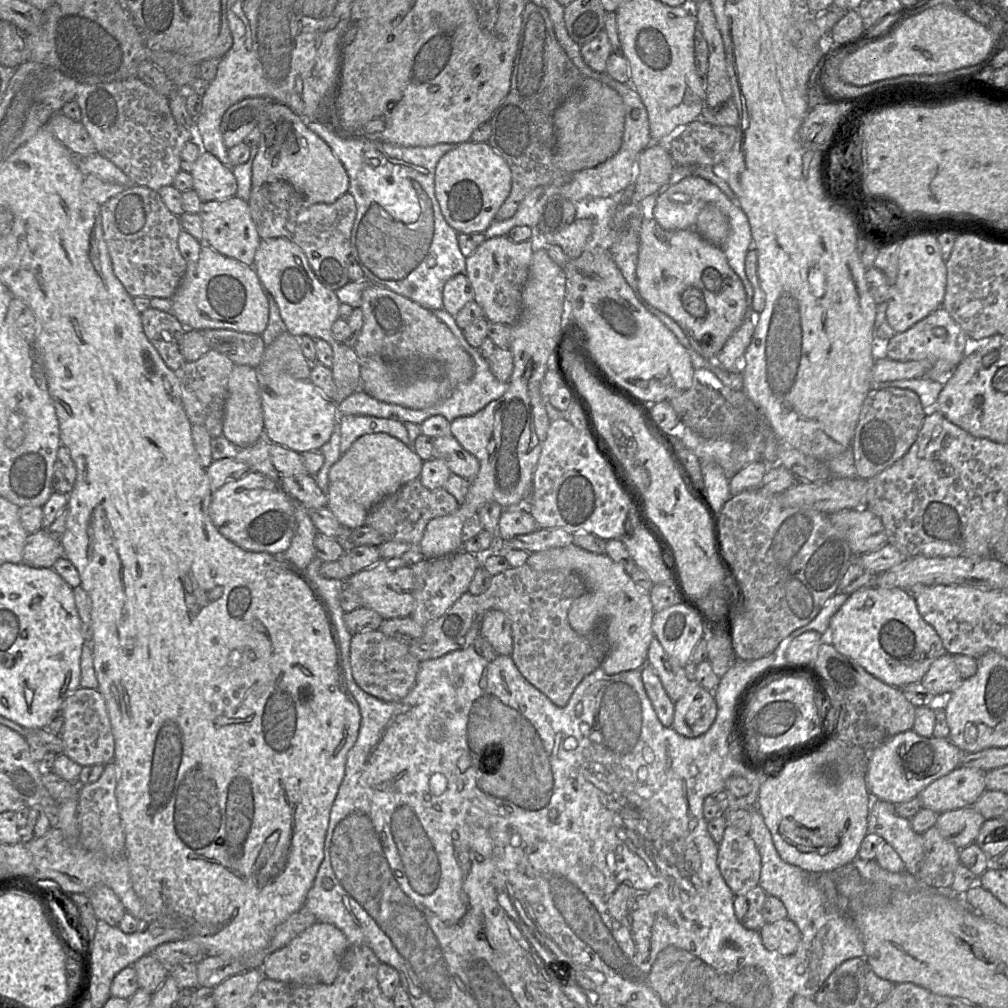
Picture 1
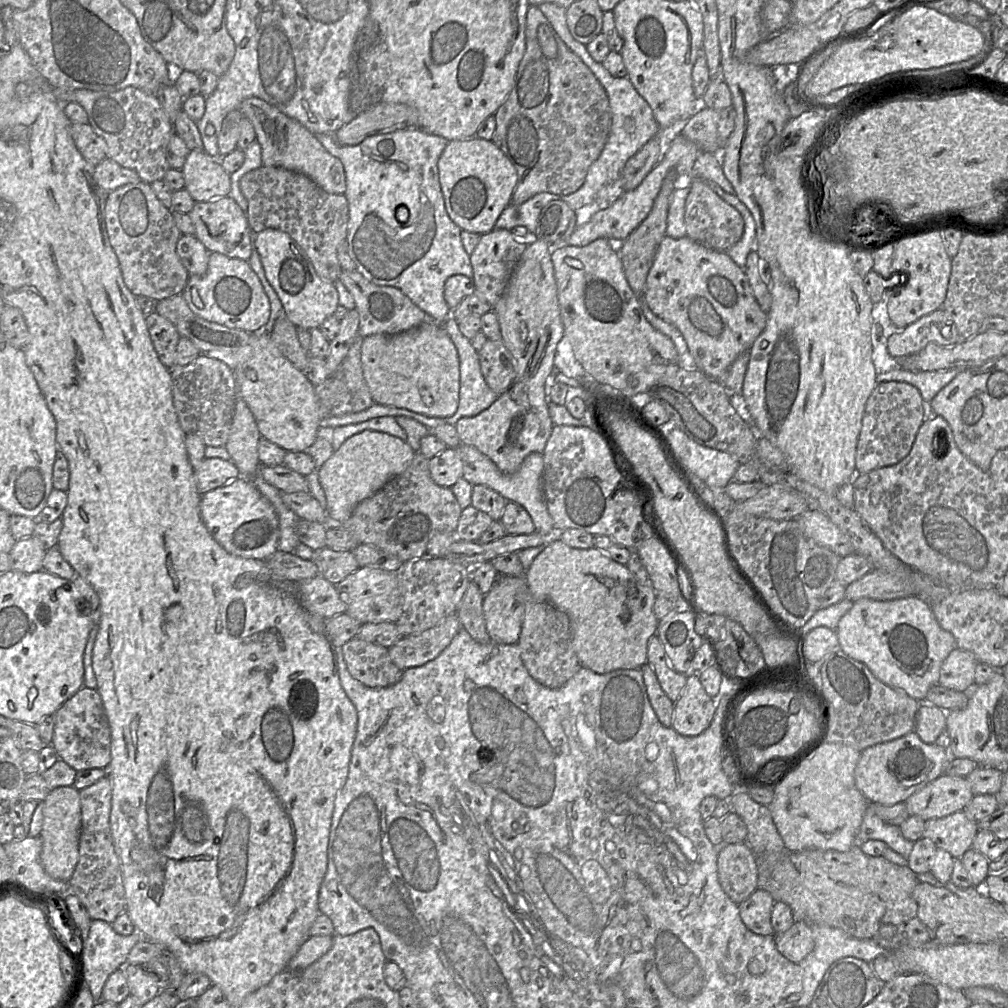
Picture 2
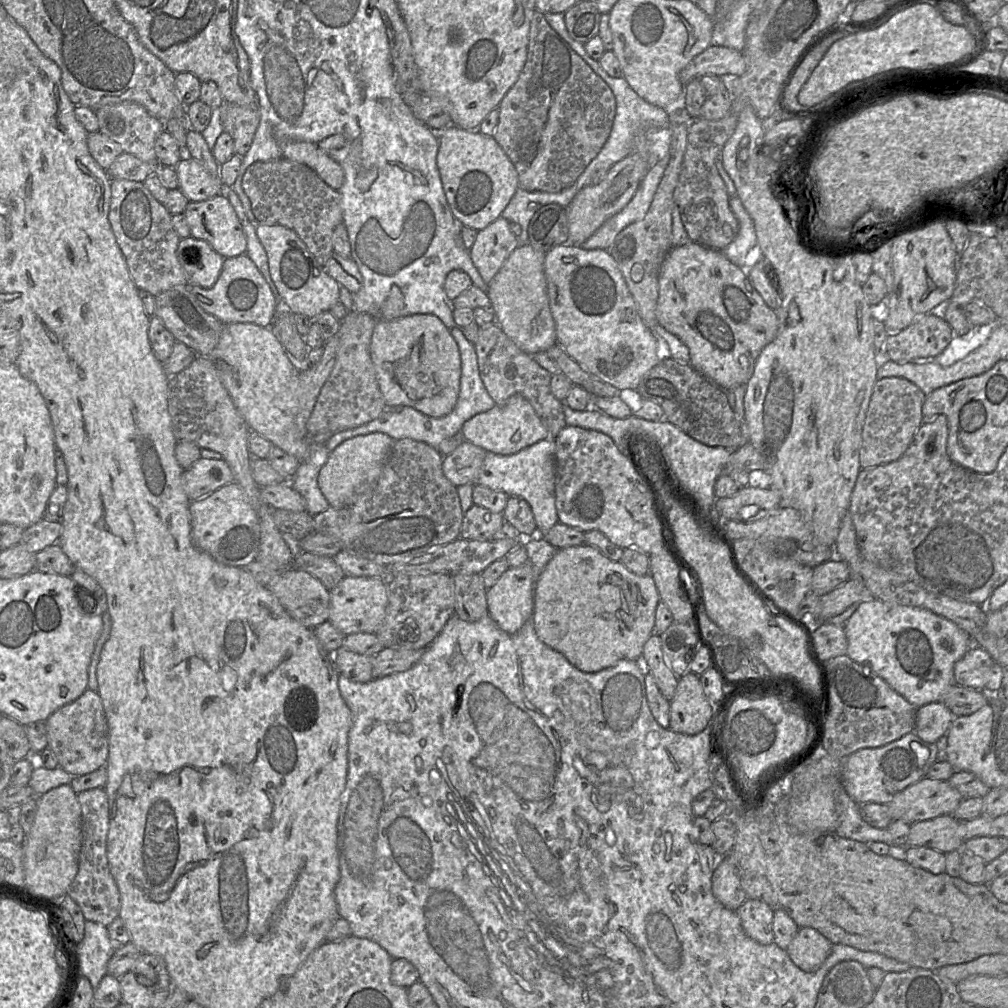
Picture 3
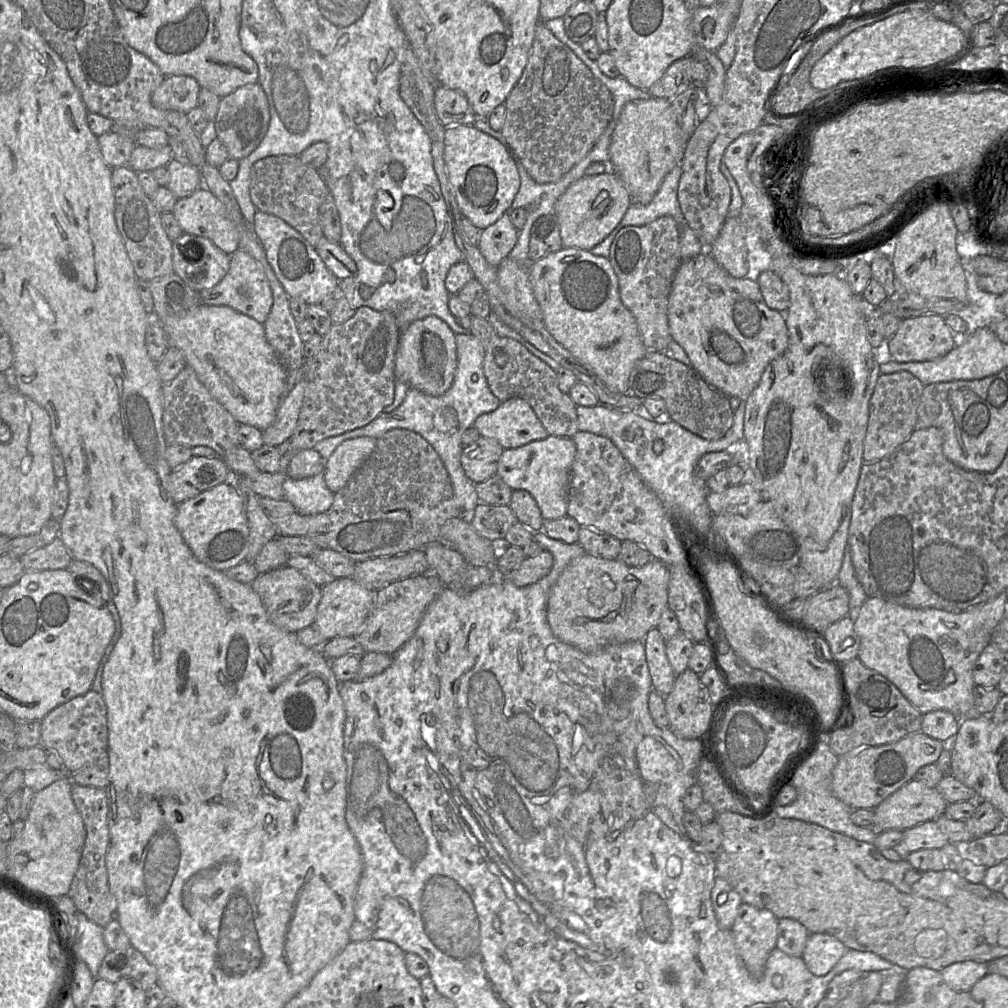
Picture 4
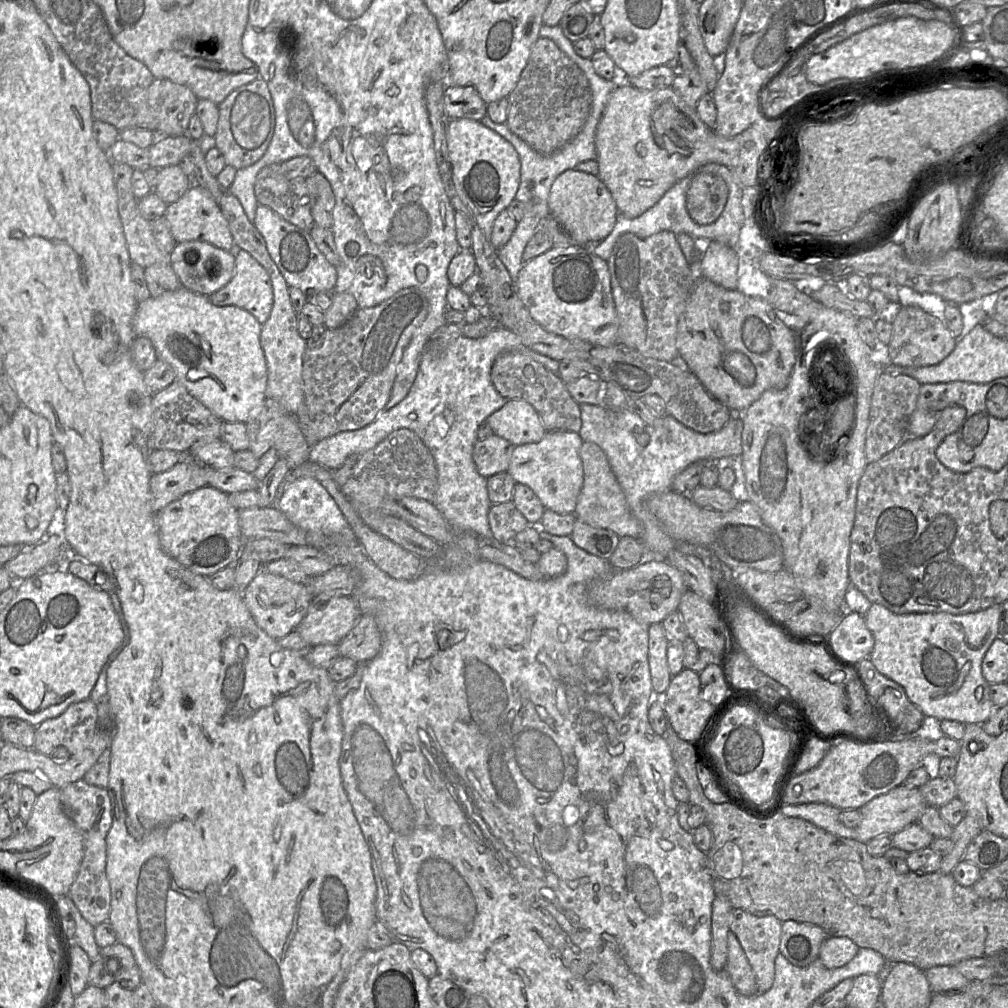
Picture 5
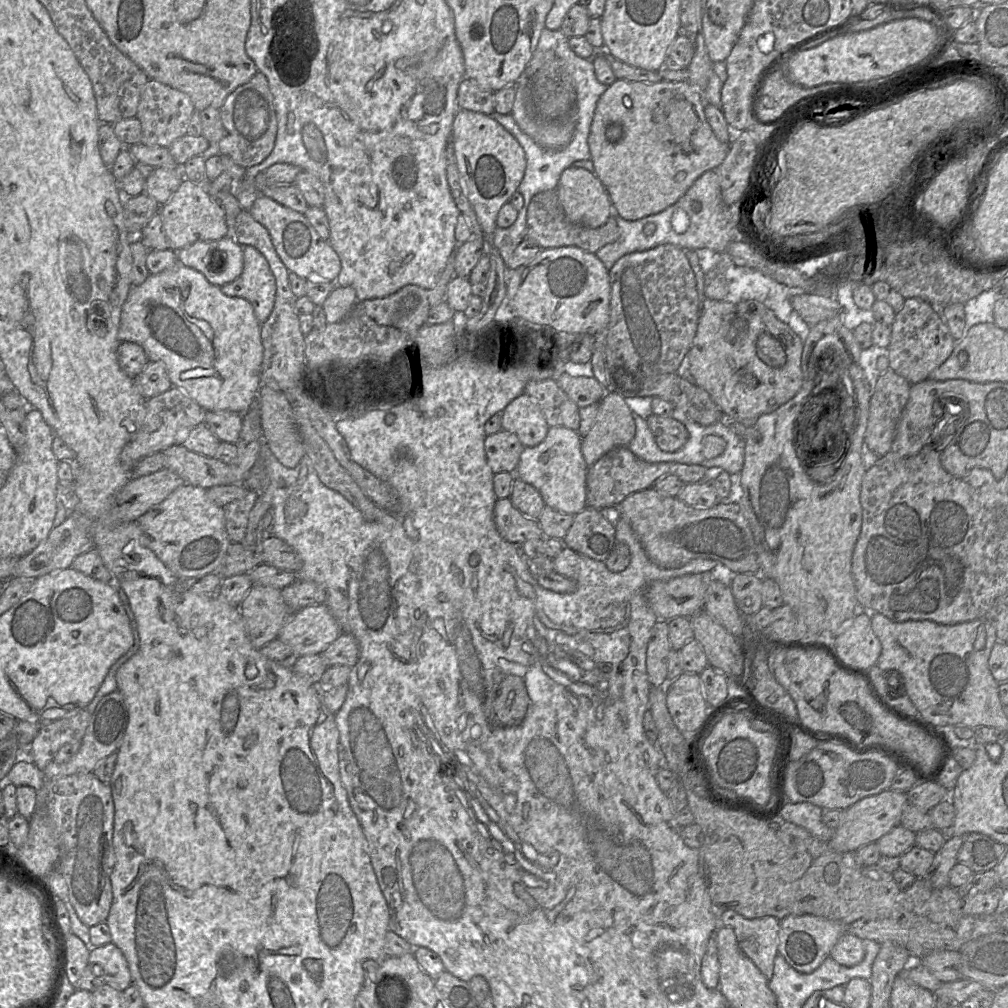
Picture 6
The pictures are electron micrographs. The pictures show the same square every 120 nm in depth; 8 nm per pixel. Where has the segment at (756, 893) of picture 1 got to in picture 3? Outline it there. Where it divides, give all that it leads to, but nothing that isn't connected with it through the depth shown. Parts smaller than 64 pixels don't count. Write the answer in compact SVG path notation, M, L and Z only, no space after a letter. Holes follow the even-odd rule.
M747 898L736 910L747 936L761 945L774 942L774 910L759 899Z

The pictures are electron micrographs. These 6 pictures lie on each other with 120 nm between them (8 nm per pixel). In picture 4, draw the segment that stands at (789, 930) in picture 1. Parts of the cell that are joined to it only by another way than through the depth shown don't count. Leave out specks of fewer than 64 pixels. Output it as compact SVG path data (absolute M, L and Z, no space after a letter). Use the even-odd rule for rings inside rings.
M825 933L810 934L801 958L815 976L828 974L849 950L835 937Z

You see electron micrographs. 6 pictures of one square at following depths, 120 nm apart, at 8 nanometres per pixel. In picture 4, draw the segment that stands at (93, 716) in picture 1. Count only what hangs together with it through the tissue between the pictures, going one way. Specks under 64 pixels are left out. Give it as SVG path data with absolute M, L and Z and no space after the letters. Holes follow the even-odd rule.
M90 690L51 711L41 721L40 746L46 751L56 752L70 774L95 761L103 753L108 753L107 708L103 696Z

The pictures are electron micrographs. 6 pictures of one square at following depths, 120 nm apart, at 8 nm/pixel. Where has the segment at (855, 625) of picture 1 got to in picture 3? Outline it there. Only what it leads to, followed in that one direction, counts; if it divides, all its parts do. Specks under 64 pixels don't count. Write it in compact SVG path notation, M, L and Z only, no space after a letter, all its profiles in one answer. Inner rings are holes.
M874 597L861 601L843 628L848 657L869 666L916 708L941 701L945 691L956 685L955 663L976 645L967 632L943 616L928 609L892 604Z

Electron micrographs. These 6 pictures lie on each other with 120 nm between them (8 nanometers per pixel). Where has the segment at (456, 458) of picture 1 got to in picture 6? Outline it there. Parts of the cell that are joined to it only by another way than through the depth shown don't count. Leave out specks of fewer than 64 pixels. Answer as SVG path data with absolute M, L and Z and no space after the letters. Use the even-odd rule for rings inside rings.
M562 426L550 427L540 444L524 448L515 477L536 488L546 506L561 513L577 515L588 507L586 479L589 467L583 457L582 439L578 431Z

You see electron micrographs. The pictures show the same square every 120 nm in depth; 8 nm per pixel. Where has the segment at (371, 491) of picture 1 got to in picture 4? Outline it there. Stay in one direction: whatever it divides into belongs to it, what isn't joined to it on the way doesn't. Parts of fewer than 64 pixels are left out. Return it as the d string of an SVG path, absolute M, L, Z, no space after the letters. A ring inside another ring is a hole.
M358 437L342 442L325 461L324 480L333 493L341 490L374 451L377 439Z

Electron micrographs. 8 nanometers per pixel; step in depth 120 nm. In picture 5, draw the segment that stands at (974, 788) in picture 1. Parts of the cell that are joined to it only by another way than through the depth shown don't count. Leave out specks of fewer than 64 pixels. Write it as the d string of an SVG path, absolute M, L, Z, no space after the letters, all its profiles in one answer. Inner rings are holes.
M900 785L881 794L859 808L861 820L854 828L855 840L868 843L873 838L881 835L893 835L908 825L918 821L926 806L928 806L919 788Z

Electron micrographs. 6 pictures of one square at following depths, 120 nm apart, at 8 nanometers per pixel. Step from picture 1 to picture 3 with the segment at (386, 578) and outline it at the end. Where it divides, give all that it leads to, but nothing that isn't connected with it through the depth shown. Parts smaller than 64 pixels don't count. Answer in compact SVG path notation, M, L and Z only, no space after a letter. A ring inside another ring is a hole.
M345 576L330 590L329 621L344 635L375 633L382 625L388 604L387 582L381 578Z

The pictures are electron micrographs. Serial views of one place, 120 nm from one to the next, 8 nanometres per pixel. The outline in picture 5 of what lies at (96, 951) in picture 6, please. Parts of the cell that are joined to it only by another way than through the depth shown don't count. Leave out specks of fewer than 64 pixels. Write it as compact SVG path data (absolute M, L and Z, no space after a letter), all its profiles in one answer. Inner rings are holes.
M118 941L100 950L100 956L111 964L112 974L122 987L133 991L142 984L141 972L131 949Z

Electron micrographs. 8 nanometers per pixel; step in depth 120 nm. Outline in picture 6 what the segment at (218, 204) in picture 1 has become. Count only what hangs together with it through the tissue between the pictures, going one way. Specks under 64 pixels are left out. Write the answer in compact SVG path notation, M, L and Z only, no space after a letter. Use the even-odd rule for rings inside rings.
M183 179L170 200L161 205L159 214L170 249L177 252L198 241L217 241L231 233L222 209L211 199L206 184Z

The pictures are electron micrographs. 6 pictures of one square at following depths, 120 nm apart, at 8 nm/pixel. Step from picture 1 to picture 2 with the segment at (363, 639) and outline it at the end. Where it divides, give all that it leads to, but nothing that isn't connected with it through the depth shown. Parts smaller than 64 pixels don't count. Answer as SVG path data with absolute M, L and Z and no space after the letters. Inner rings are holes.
M353 638L342 650L351 676L369 688L388 687L402 678L403 670L392 662L384 646Z

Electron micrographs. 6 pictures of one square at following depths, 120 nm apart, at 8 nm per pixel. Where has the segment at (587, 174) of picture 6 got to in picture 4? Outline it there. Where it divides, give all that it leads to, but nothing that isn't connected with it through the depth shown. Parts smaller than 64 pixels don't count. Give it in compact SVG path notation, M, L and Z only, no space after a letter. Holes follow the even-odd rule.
M610 167L601 174L584 175L566 189L555 205L563 246L590 251L615 229L631 203L624 182Z

